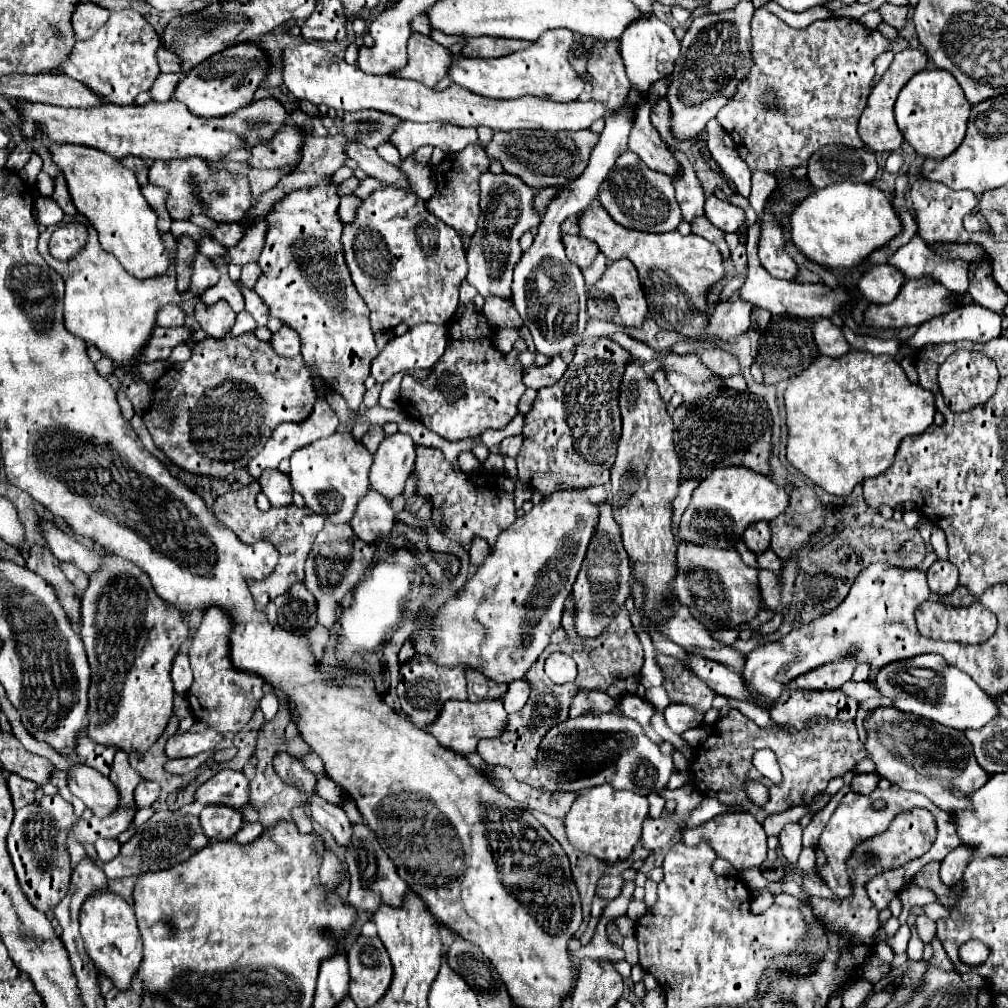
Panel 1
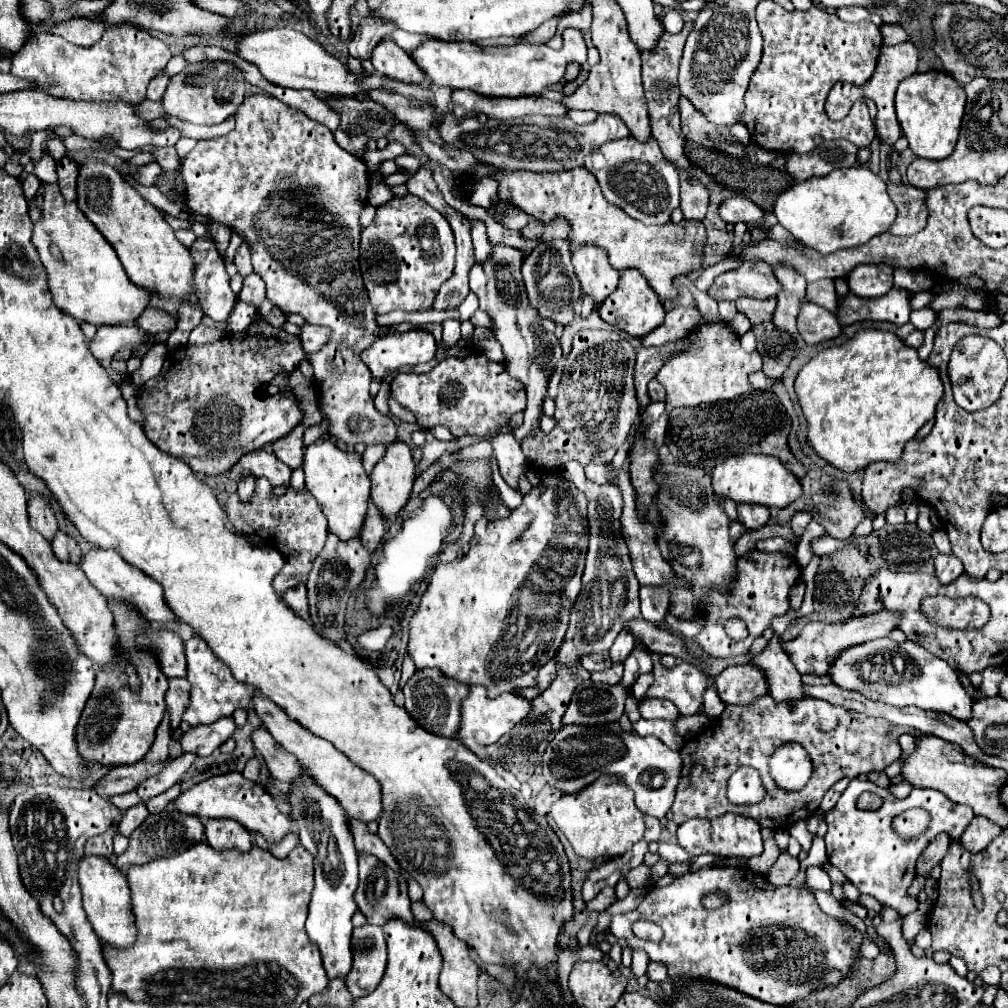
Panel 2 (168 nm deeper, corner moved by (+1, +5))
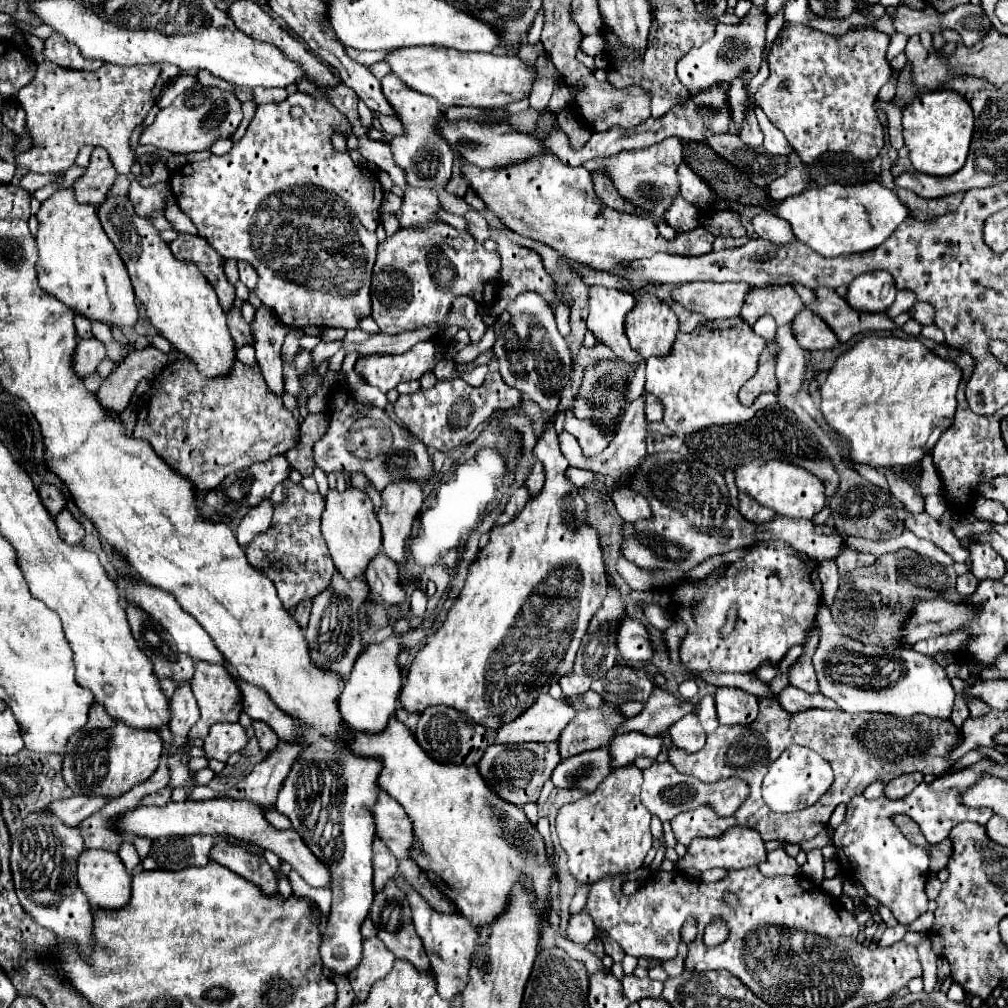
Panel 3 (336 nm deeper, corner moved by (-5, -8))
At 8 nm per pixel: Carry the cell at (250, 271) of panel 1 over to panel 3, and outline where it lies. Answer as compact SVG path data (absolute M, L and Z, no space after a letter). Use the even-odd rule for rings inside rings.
M262 307L256 311L256 321L252 325L252 335L254 335L254 349L256 349L256 359L262 369L266 385L270 385L270 391L278 397L284 395L284 375L282 375L282 343L290 327L282 325L278 321L278 315Z

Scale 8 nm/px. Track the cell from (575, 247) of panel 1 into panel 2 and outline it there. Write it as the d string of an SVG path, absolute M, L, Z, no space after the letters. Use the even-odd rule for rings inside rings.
M580 244L580 248L572 250L572 264L582 284L582 292L592 296L596 304L616 290L620 272L608 264L608 256L604 256L602 248Z

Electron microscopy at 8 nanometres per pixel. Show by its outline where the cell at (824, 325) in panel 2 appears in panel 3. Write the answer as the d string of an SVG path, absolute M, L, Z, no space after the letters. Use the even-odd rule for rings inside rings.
M802 309L792 321L790 321L792 333L802 349L814 351L814 349L832 349L838 339L834 331L810 309Z

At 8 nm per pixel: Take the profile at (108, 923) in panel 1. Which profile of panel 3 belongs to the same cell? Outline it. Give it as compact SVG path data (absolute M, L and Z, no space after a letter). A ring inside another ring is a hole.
M84 849L76 861L78 885L88 901L104 909L120 909L130 901L130 873L118 853Z

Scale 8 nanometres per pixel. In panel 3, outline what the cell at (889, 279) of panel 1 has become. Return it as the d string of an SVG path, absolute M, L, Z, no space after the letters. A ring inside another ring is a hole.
M862 273L850 283L850 307L866 313L882 313L894 303L896 291L898 289L890 273Z

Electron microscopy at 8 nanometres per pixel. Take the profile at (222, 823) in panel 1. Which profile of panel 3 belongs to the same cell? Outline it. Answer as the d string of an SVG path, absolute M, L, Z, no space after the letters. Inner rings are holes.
M222 841L216 847L212 847L210 859L228 867L230 871L244 877L246 881L258 885L262 889L262 893L266 893L268 897L278 895L276 875L264 857L250 855L246 849L234 847L234 845L228 845L226 841Z

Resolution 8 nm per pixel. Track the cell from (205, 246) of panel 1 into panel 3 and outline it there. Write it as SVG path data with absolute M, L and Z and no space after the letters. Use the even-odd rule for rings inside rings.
M132 181L128 199L134 205L134 211L140 213L140 217L146 217L152 221L152 225L162 231L170 229L170 223L164 217L164 197L170 193L166 183L142 187L138 181Z

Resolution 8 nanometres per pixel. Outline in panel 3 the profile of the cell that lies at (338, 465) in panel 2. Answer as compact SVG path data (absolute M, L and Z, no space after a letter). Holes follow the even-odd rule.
M350 487L342 493L332 489L328 493L326 511L322 515L322 535L328 543L336 571L346 581L364 577L366 565L382 551L382 531L380 531L380 523L374 515L372 501L364 491L358 491L356 487Z

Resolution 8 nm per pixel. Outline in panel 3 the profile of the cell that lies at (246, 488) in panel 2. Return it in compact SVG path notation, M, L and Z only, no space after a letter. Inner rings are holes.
M269 499L263 500L257 507L252 507L242 519L242 523L238 525L238 531L236 531L238 543L242 547L250 545L250 541L254 541L256 535L264 533L266 527L270 527L272 516L273 507Z

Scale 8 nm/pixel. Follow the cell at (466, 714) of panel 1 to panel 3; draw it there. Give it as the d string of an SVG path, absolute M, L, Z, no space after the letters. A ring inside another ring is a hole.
M540 693L536 703L524 711L518 719L504 723L496 733L496 743L544 743L558 741L562 729L576 717L568 697L554 699L548 693Z

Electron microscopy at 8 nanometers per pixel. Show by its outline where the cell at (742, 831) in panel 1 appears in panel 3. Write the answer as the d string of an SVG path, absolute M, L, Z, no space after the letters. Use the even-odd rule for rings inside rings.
M730 827L726 833L722 833L722 837L712 837L712 839L694 839L684 855L684 859L680 861L682 869L698 869L698 871L706 871L706 869L714 869L714 867L722 867L722 869L746 869L752 865L760 865L766 861L766 849L764 849L764 841L762 837L758 837L758 831L754 829L746 829L746 827Z

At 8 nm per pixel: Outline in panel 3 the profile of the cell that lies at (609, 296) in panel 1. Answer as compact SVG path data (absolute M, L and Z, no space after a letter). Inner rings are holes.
M644 293L626 317L626 335L634 351L644 359L666 357L678 333L678 317L658 297Z

